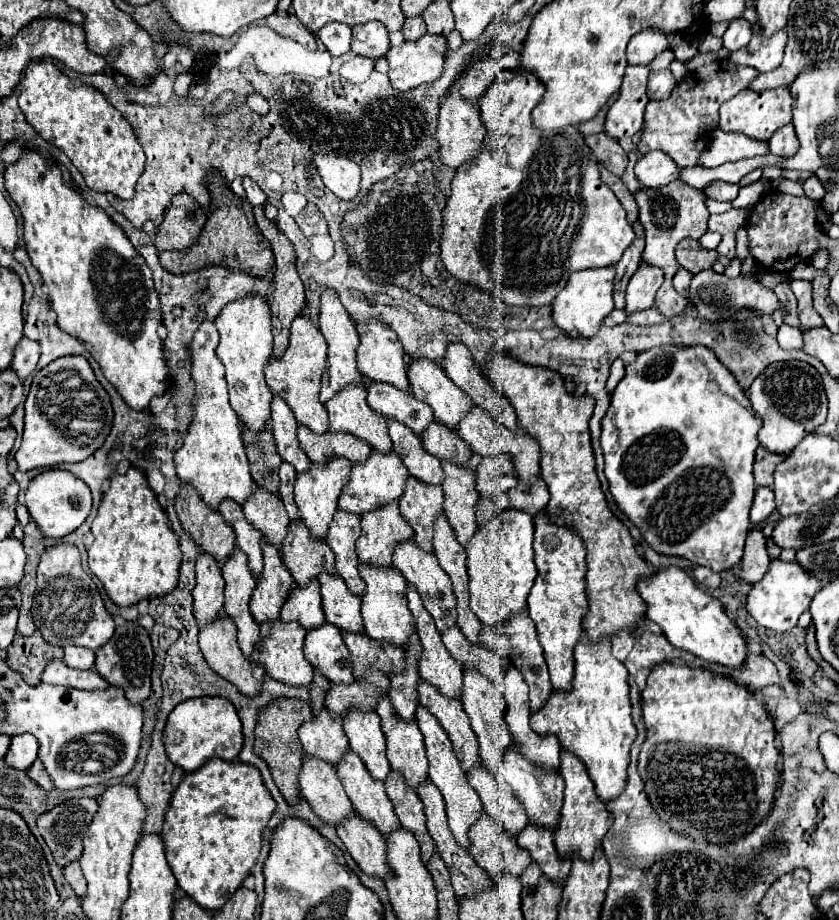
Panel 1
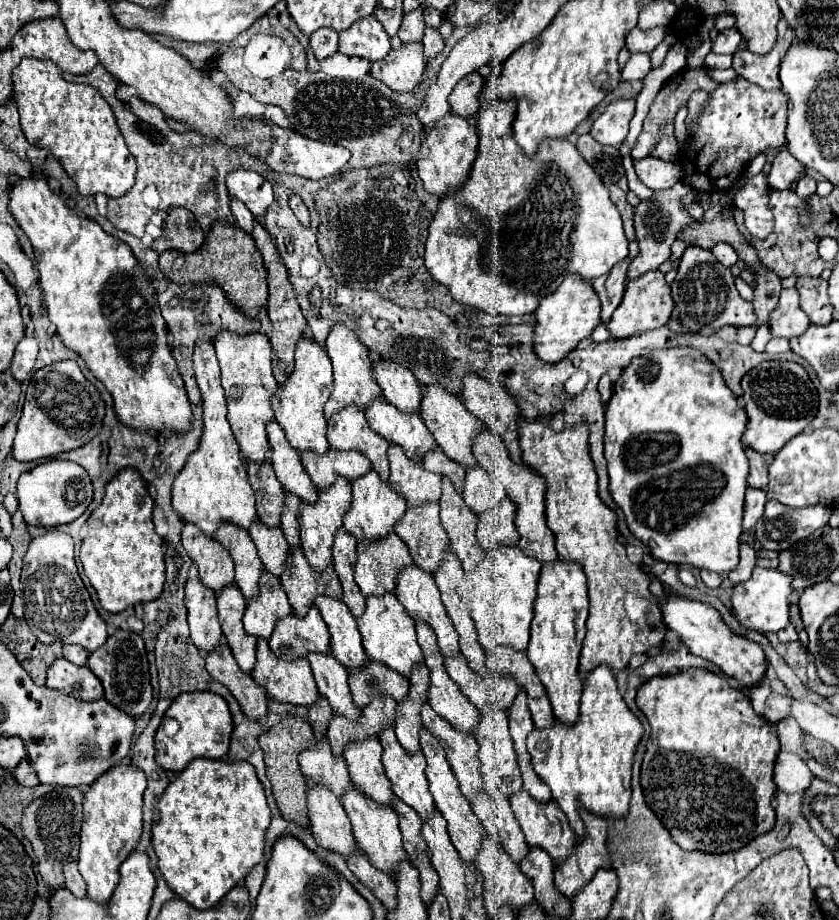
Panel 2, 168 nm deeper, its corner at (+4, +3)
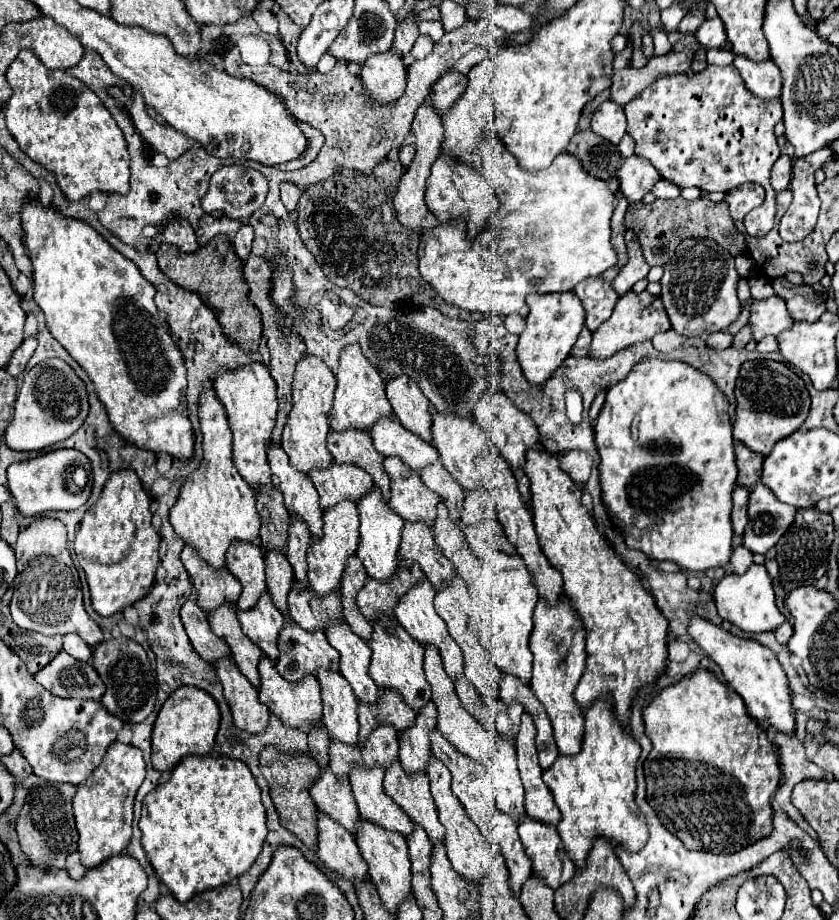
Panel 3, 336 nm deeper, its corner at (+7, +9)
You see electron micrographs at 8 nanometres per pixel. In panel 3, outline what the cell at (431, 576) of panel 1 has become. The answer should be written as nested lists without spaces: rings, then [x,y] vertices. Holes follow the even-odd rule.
[[[425,581],[425,583],[419,583],[415,589],[409,589],[409,593],[399,601],[397,609],[395,609],[395,615],[397,615],[397,621],[399,625],[423,647],[427,645],[433,645],[439,649],[439,655],[443,659],[443,667],[447,671],[447,675],[457,681],[463,677],[463,655],[461,655],[461,649],[459,645],[453,641],[453,637],[447,633],[447,627],[443,625],[445,621],[435,613],[435,607],[433,607],[433,597],[435,597],[435,587]]]

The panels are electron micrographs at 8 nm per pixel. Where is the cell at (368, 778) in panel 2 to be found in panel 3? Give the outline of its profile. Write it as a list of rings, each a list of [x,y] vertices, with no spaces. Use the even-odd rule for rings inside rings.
[[[355,767],[351,771],[351,789],[359,807],[359,813],[365,821],[373,821],[375,825],[401,833],[403,837],[409,837],[415,829],[411,819],[393,805],[395,801],[389,799],[383,791],[383,769],[373,767]]]

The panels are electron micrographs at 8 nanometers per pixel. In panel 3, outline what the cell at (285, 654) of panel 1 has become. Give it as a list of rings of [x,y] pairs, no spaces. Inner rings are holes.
[[[263,657],[259,663],[259,675],[261,675],[261,691],[259,691],[259,701],[269,707],[273,715],[277,715],[285,725],[303,729],[307,725],[317,725],[321,723],[321,693],[319,693],[319,683],[315,677],[305,677],[299,683],[289,683],[285,681],[275,665],[269,661],[269,657]]]

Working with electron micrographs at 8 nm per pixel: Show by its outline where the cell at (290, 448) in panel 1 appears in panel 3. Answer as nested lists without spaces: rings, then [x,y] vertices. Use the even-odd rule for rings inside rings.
[[[269,445],[269,467],[285,497],[289,513],[293,517],[301,517],[301,521],[309,527],[311,537],[319,539],[323,535],[323,511],[311,479],[289,463],[287,453],[279,445]]]

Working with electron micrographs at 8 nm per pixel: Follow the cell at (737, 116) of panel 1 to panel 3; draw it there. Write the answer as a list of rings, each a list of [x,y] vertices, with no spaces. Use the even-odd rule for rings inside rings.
[[[707,65],[707,69],[687,77],[687,73],[673,73],[673,75],[661,75],[657,77],[651,85],[645,87],[645,91],[635,97],[633,101],[629,101],[625,107],[623,107],[625,115],[627,115],[627,133],[635,139],[635,155],[641,155],[645,159],[649,159],[653,163],[653,167],[659,169],[659,175],[671,183],[675,183],[677,187],[697,187],[701,191],[731,191],[733,187],[739,187],[739,183],[759,183],[765,187],[767,195],[765,195],[765,201],[757,207],[757,209],[751,209],[745,217],[745,229],[751,237],[763,237],[767,235],[771,229],[773,229],[773,219],[775,219],[775,191],[769,183],[769,175],[771,175],[771,167],[773,163],[779,159],[779,145],[777,145],[777,137],[773,133],[773,127],[779,119],[783,119],[783,107],[781,107],[781,101],[779,99],[771,99],[771,101],[765,101],[765,99],[757,99],[749,93],[749,89],[745,89],[745,83],[741,81],[741,75],[737,73],[737,69],[733,65],[727,65],[727,67],[715,67],[715,65]]]

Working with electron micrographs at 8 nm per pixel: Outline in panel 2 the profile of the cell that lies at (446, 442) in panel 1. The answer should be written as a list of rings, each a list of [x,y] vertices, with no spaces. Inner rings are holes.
[[[436,447],[436,451],[428,451],[428,455],[422,459],[422,465],[424,465],[424,469],[428,469],[432,473],[446,475],[454,483],[456,491],[462,491],[464,477],[466,477],[466,467],[460,467],[460,463],[448,459],[444,455],[444,451],[440,451],[440,447]]]

